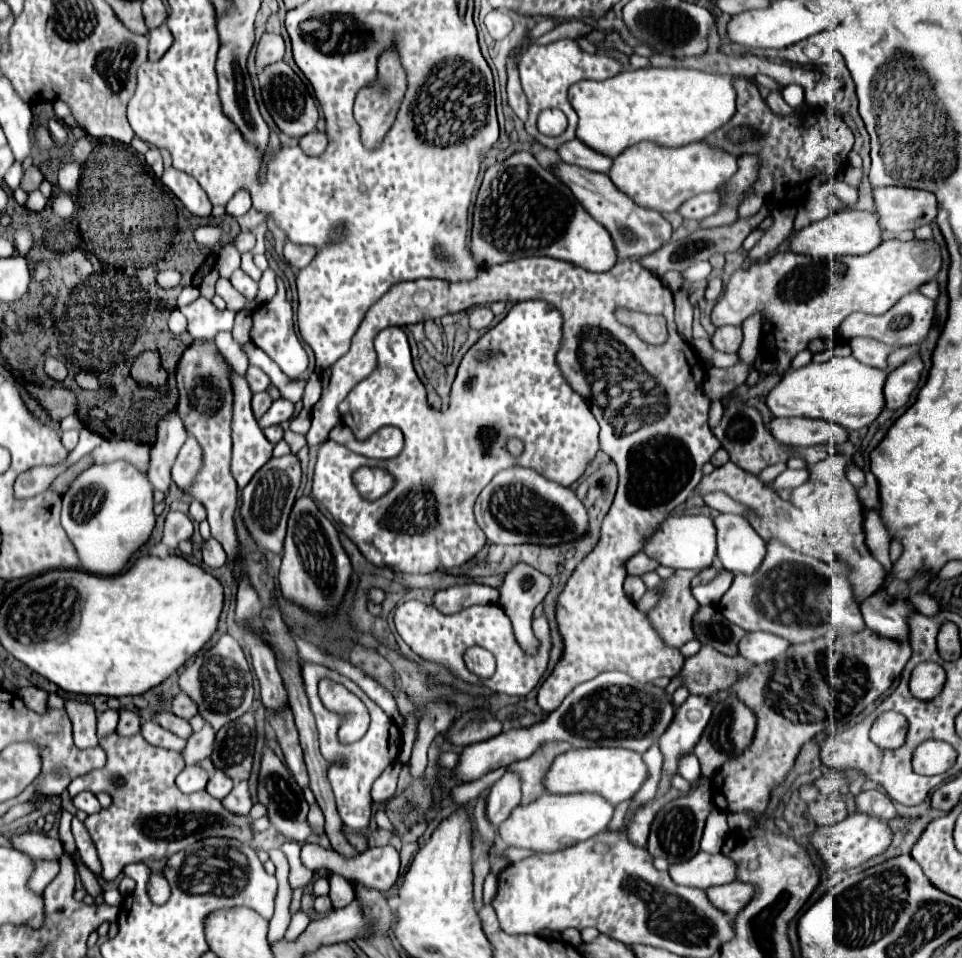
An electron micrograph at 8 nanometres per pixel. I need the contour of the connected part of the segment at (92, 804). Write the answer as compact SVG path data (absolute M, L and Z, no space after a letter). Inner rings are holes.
M88 791L78 793L78 795L74 797L74 805L76 805L76 809L86 811L88 815L98 813L98 811L102 809L102 807L100 807L100 803L98 803L98 799L96 799L96 795L94 795L94 793L88 793Z

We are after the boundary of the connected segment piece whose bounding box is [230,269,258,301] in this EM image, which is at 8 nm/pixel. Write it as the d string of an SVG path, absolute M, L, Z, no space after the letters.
M236 269L236 273L232 273L230 283L232 283L248 301L252 301L252 299L256 297L256 293L258 293L258 283L252 281L242 269Z

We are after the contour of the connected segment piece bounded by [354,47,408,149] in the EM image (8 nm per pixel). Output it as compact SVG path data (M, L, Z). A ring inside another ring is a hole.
M396 47L386 49L384 53L380 53L378 57L378 85L380 87L372 87L372 89L362 89L356 97L354 103L354 117L360 125L360 139L362 145L366 149L376 149L382 145L388 129L392 127L392 121L396 121L396 113L400 109L400 101L404 99L404 93L408 89L408 81L406 81L406 73L404 67L400 65L400 55Z

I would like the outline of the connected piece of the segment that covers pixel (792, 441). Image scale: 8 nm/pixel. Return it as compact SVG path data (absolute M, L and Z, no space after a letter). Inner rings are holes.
M772 417L768 421L768 431L776 441L784 441L784 445L796 447L810 447L810 445L838 445L848 439L848 433L840 427L824 419L806 419L806 417Z

